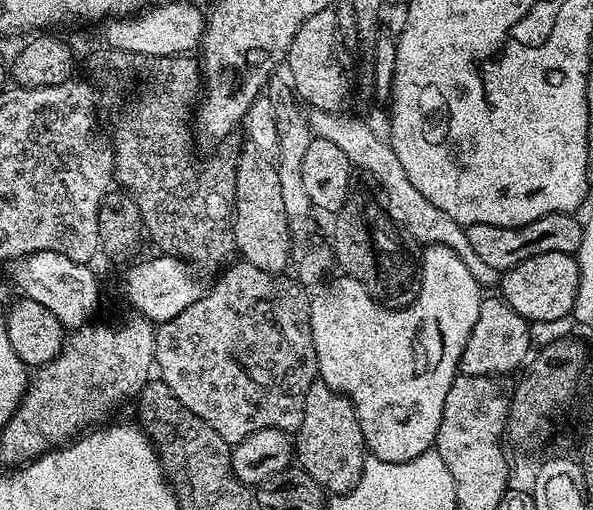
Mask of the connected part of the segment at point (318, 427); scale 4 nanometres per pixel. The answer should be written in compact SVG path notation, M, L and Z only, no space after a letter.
M317 379L305 395L305 419L293 434L293 453L298 468L304 469L328 494L353 491L363 474L368 452L363 444L361 423L353 403L344 393Z

